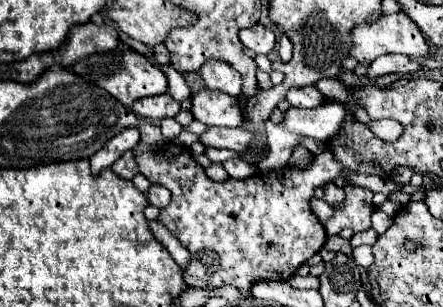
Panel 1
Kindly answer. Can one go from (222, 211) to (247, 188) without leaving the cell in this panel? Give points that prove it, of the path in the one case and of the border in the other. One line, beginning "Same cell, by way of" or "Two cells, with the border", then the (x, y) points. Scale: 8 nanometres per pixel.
Same cell, by way of (228, 195)

